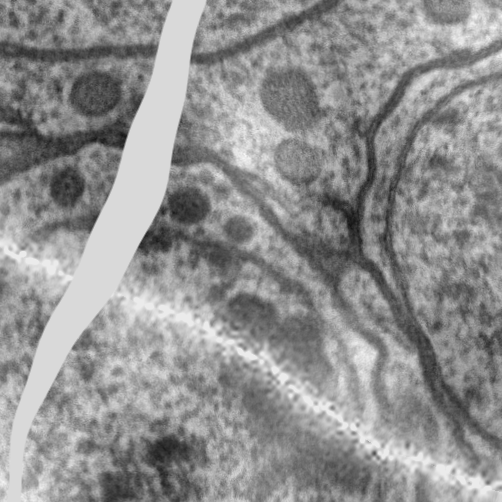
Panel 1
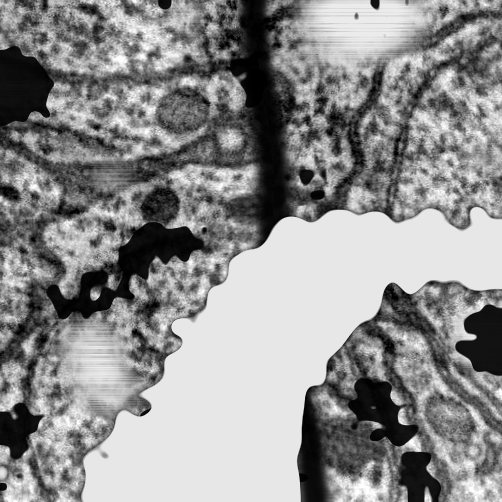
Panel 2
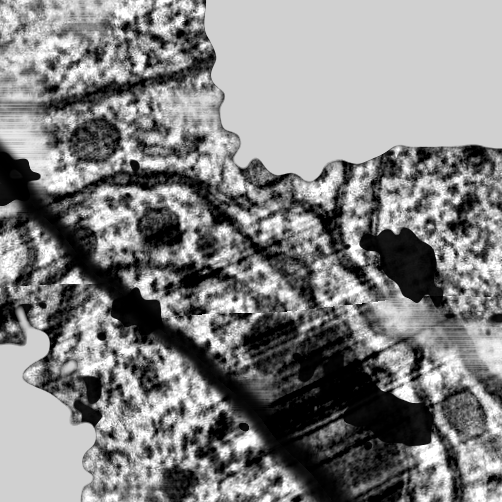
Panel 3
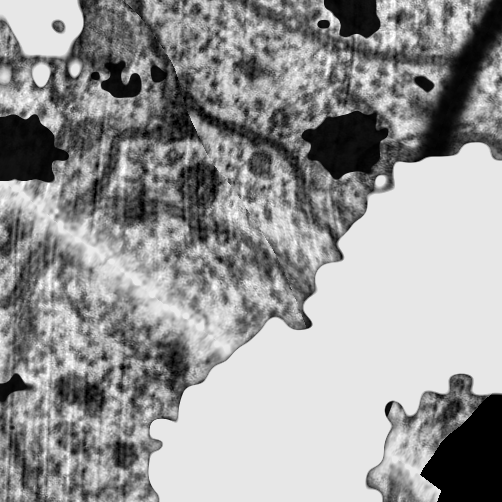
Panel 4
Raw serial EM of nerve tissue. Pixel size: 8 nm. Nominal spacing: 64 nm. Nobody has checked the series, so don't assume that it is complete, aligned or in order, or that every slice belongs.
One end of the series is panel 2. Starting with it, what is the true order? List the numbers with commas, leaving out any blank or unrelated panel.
2, 1, 3, 4

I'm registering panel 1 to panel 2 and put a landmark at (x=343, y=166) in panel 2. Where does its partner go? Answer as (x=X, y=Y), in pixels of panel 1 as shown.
(x=360, y=174)

